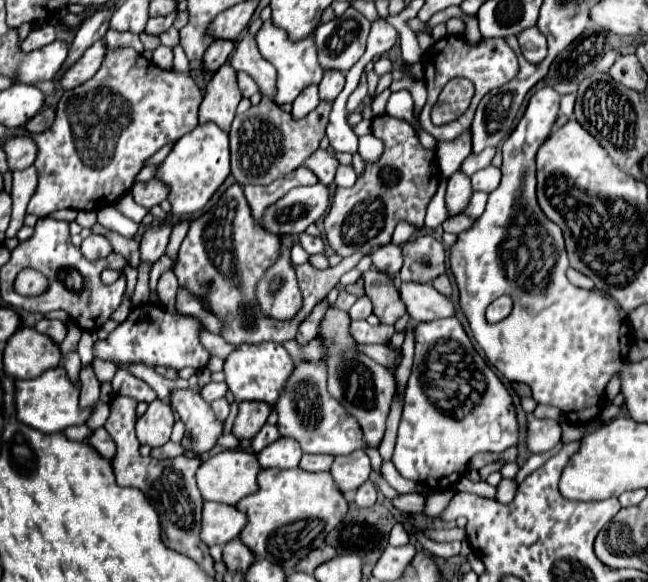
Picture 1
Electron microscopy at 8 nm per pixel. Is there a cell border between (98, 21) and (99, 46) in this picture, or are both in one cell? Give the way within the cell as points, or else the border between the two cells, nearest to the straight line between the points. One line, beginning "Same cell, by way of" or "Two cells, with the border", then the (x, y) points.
Two cells, with the border (59, 84), (65, 72), (68, 72), (69, 68), (72, 68), (77, 63), (77, 60), (80, 60), (97, 40), (104, 39)

